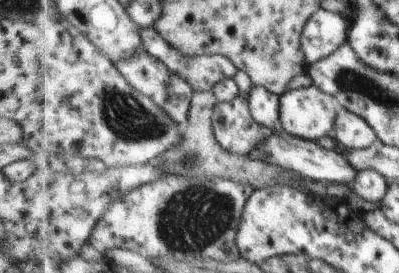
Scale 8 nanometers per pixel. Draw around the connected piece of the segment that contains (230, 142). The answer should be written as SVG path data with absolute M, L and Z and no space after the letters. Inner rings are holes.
M239 71L236 76L234 76L234 80L236 80L238 90L240 90L240 92L238 92L238 98L234 98L229 102L220 102L217 104L214 110L214 116L212 116L214 136L225 150L257 158L258 154L254 154L254 152L256 152L258 144L260 144L264 138L272 136L275 130L266 126L260 126L260 124L252 118L252 114L250 114L249 94L253 88L253 82L250 76L248 76L246 72Z

